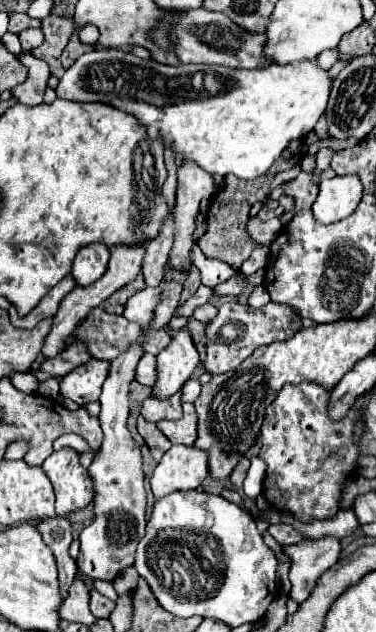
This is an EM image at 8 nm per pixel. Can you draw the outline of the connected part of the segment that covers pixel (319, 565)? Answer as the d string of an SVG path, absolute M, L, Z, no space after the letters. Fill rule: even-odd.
M327 536L321 540L307 540L301 544L283 546L282 549L291 558L289 598L301 604L309 598L319 576L337 562L341 544L337 538Z

